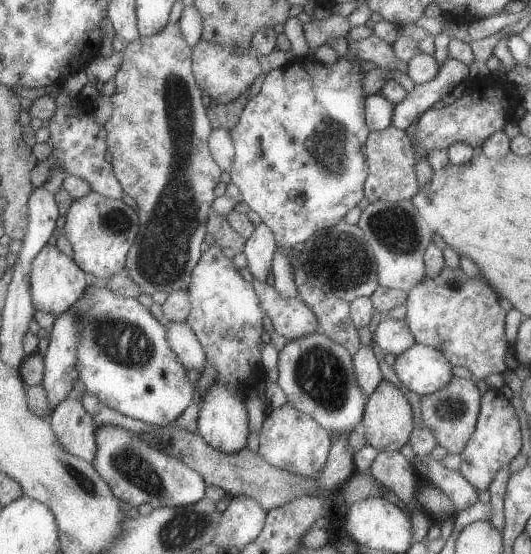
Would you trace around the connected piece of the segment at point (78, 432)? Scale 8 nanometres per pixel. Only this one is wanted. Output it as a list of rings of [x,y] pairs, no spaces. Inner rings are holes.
[[[70,394],[48,417],[58,443],[70,455],[90,463],[95,456],[95,424],[81,402]]]

